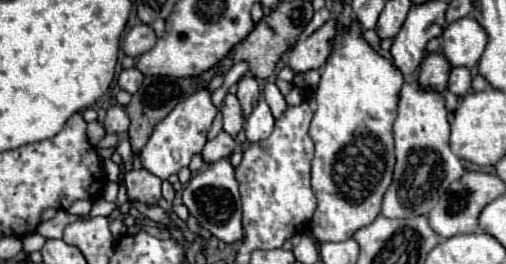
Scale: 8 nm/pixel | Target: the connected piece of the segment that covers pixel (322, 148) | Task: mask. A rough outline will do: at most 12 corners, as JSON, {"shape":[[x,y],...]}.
{"shape":[[355,23],[315,95],[319,243],[373,223],[403,85]]}

